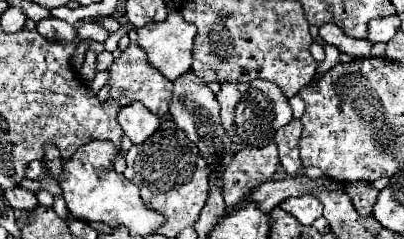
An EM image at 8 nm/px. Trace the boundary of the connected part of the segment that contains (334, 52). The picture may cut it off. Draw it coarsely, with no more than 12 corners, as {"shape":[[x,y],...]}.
{"shape":[[324,44],[326,58],[318,66],[318,74],[330,70],[340,62],[338,48]]}

